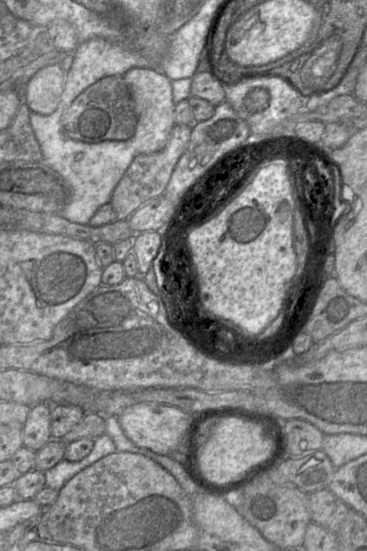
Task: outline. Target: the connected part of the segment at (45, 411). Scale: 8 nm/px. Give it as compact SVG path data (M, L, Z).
M39 403L31 407L23 426L23 446L37 452L51 439L51 409L48 403Z

